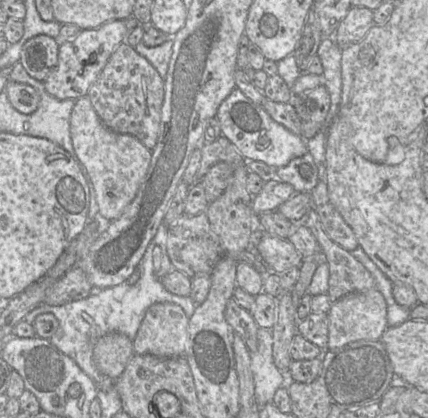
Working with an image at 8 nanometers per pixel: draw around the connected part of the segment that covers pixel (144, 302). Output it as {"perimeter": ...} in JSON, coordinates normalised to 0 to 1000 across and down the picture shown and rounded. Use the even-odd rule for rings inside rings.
{"perimeter":[[[376,533],[369,543],[325,632],[327,665],[313,682],[287,675],[255,689],[224,691],[203,713],[159,722],[140,732],[98,725],[54,763],[63,773],[77,775],[89,754],[103,749],[124,751],[133,761],[138,780],[129,799],[114,809],[117,818],[152,849],[168,856],[238,933],[266,926],[266,909],[238,895],[222,873],[217,835],[231,809],[257,797],[283,797],[311,816],[343,739],[362,725],[414,727],[425,734],[439,761],[451,754],[460,734],[444,708],[418,708],[395,699],[371,670],[371,665],[383,663],[409,644],[395,620],[388,593],[390,548],[393,541],[383,533]],[[364,589],[376,593],[376,641],[362,656],[355,603]]]}

